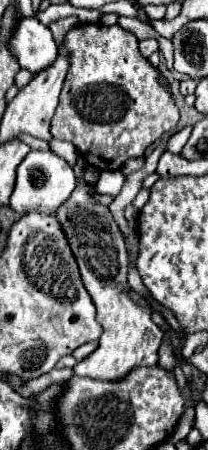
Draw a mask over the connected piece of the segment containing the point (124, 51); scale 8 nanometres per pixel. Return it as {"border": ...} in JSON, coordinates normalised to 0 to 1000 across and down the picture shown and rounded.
{"border":[[[380,51],[322,73],[303,104],[322,104],[332,118],[332,158],[264,264],[245,269],[245,296],[264,309],[341,313],[438,371],[476,380],[553,380],[620,349],[678,349],[726,318],[851,282],[861,242],[841,233],[822,193],[764,180],[774,158],[678,122],[668,87],[639,73],[572,56],[514,60],[486,51]]]}

